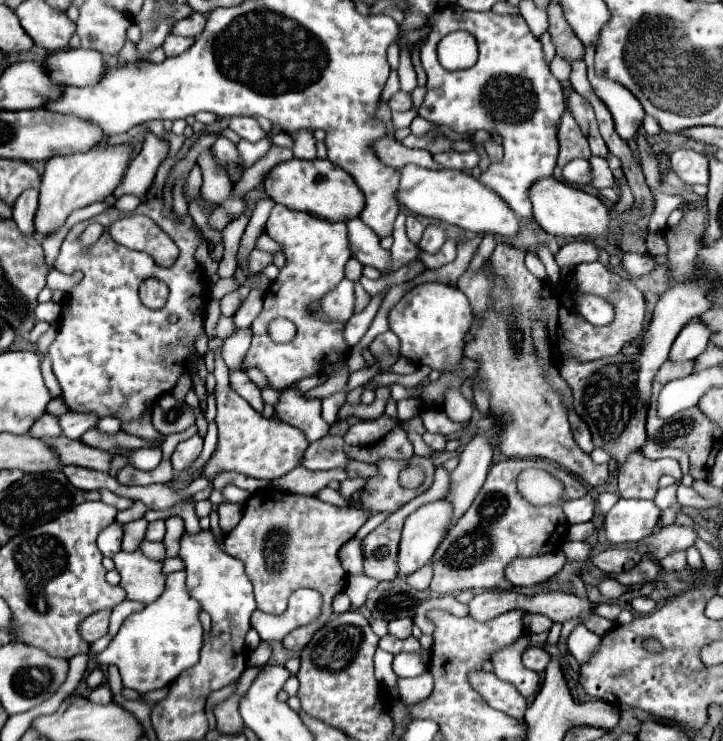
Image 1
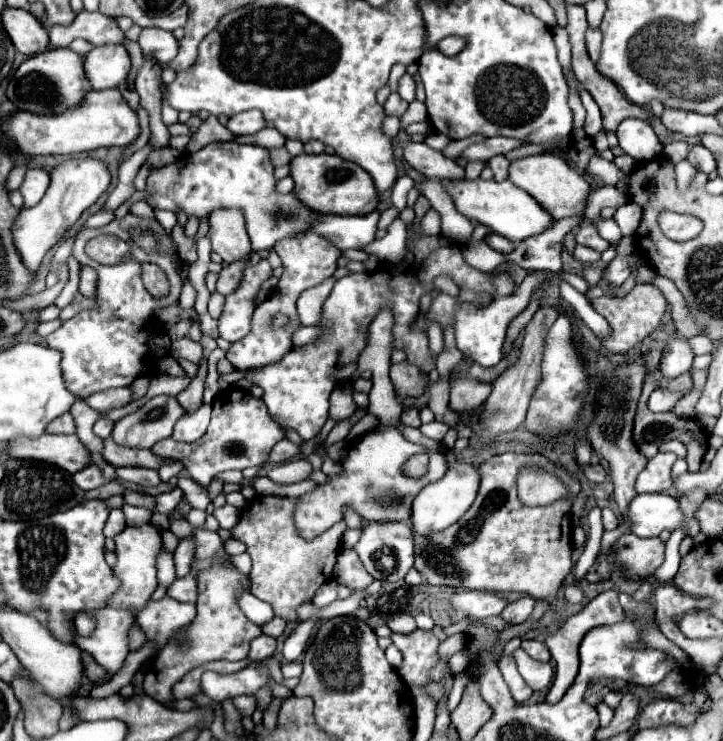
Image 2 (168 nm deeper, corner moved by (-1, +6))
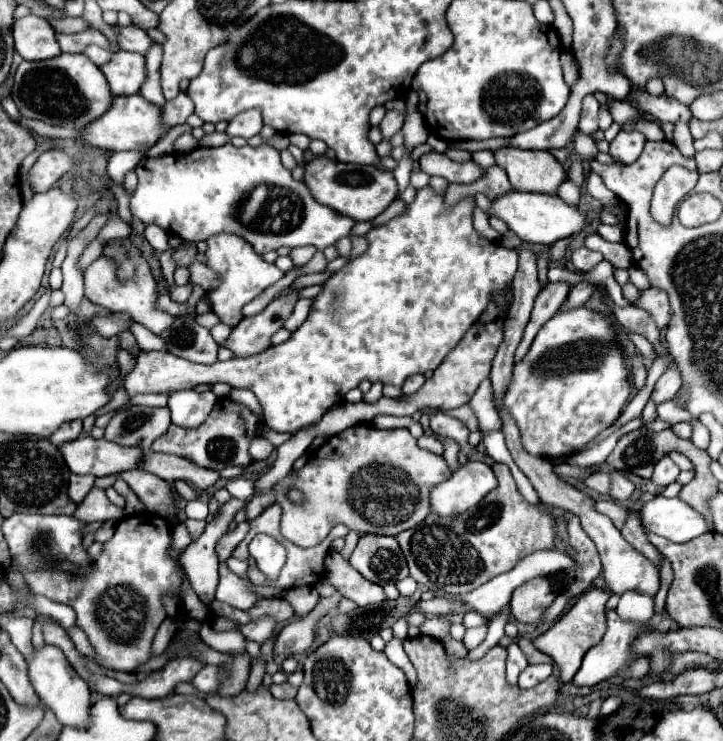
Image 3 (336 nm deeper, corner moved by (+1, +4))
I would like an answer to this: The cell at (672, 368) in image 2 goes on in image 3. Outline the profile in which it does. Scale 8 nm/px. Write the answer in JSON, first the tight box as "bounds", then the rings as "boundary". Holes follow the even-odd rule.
{"bounds":[651,366,681,404],"boundary":[[[669,366],[669,370],[665,370],[665,374],[657,380],[657,384],[655,384],[655,390],[653,390],[653,394],[651,394],[651,398],[653,398],[653,402],[655,404],[661,404],[661,402],[667,402],[667,400],[671,400],[675,394],[677,394],[677,390],[681,388],[681,372],[679,372],[679,368],[677,366]]]}

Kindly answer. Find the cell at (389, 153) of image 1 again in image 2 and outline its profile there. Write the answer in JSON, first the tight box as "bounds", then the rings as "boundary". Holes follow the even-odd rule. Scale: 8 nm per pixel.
{"bounds":[403,142,465,180],"boundary":[[[407,142],[403,146],[403,156],[411,168],[415,168],[431,180],[465,178],[465,168],[461,168],[455,160],[445,158],[441,152],[429,148],[423,142]]]}

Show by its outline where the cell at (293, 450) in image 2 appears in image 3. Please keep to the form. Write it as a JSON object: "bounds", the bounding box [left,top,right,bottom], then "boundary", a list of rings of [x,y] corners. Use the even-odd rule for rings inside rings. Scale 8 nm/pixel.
{"bounds":[249,438,275,460],"boundary":[[[255,438],[251,442],[251,450],[249,452],[251,452],[253,460],[267,460],[275,452],[275,446],[271,442],[267,442],[265,438]]]}

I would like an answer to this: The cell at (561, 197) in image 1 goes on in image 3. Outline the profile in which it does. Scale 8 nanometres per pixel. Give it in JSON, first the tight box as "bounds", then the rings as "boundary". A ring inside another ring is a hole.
{"bounds":[495,148,567,194],"boundary":[[[499,148],[495,150],[497,166],[501,166],[509,182],[519,192],[543,192],[557,194],[557,188],[567,180],[563,164],[545,150],[519,150]]]}

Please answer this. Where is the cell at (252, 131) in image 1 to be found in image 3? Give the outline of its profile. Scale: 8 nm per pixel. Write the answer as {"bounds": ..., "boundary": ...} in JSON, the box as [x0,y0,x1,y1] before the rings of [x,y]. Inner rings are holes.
{"bounds":[227,110,263,138],"boundary":[[[245,110],[239,116],[235,116],[229,126],[227,126],[227,134],[233,136],[241,136],[241,138],[251,138],[255,134],[261,132],[263,120],[259,116],[259,110]]]}

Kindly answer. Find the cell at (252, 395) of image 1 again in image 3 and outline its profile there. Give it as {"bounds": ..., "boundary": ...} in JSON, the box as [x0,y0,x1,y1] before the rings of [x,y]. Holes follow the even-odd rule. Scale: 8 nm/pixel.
{"bounds":[161,322,219,364],"boundary":[[[175,322],[173,328],[161,334],[167,344],[167,350],[175,356],[181,356],[189,362],[215,364],[219,346],[211,338],[209,330],[197,322]]]}

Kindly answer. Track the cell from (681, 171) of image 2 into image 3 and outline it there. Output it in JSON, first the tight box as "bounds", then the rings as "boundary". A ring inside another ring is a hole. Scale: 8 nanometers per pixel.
{"bounds":[673,122,695,156],"boundary":[[[679,122],[675,124],[675,136],[673,136],[673,144],[679,148],[679,152],[683,152],[683,156],[695,156],[695,150],[693,150],[693,138],[689,134],[689,126]]]}

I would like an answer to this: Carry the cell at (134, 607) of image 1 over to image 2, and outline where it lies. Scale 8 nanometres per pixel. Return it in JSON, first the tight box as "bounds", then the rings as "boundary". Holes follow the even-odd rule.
{"bounds":[73,608,135,674],"boundary":[[[101,608],[93,610],[91,616],[95,618],[95,630],[91,636],[79,636],[73,630],[73,640],[81,650],[89,650],[93,658],[109,670],[109,674],[115,674],[129,654],[127,630],[135,620],[133,612]]]}

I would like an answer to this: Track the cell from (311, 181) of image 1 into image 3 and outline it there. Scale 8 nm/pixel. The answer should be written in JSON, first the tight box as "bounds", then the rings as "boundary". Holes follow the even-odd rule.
{"bounds":[303,156,397,220],"boundary":[[[327,156],[315,158],[307,162],[303,168],[305,168],[303,182],[307,182],[307,188],[311,188],[311,196],[315,196],[319,204],[333,208],[339,214],[351,216],[353,220],[377,218],[393,202],[397,194],[397,182],[393,178],[393,172],[389,170],[379,170],[361,164],[343,164]]]}

